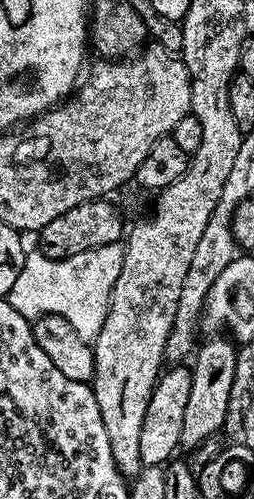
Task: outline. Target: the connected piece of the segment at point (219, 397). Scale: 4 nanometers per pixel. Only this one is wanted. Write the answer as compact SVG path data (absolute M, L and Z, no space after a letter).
M214 335L211 341L206 341L197 346L193 354L192 362L189 366L192 375L192 388L188 395L188 403L184 410L184 424L180 430L180 446L183 450L193 451L204 441L217 438L226 428L226 416L228 415L228 399L232 395L232 378L236 376L236 359L238 358L238 349L235 342L226 335Z

